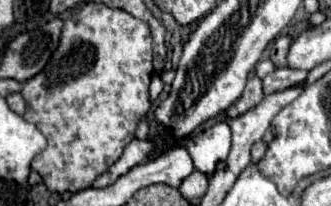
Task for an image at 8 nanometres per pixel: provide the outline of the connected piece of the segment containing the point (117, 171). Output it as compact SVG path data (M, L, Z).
M137 138L131 140L131 144L127 144L127 148L123 150L123 156L107 172L103 172L101 176L97 176L95 182L93 182L93 186L95 188L105 188L105 186L113 184L119 176L123 176L131 168L139 166L147 158L147 154L151 152L151 148L153 148L153 144L149 140L137 140Z

